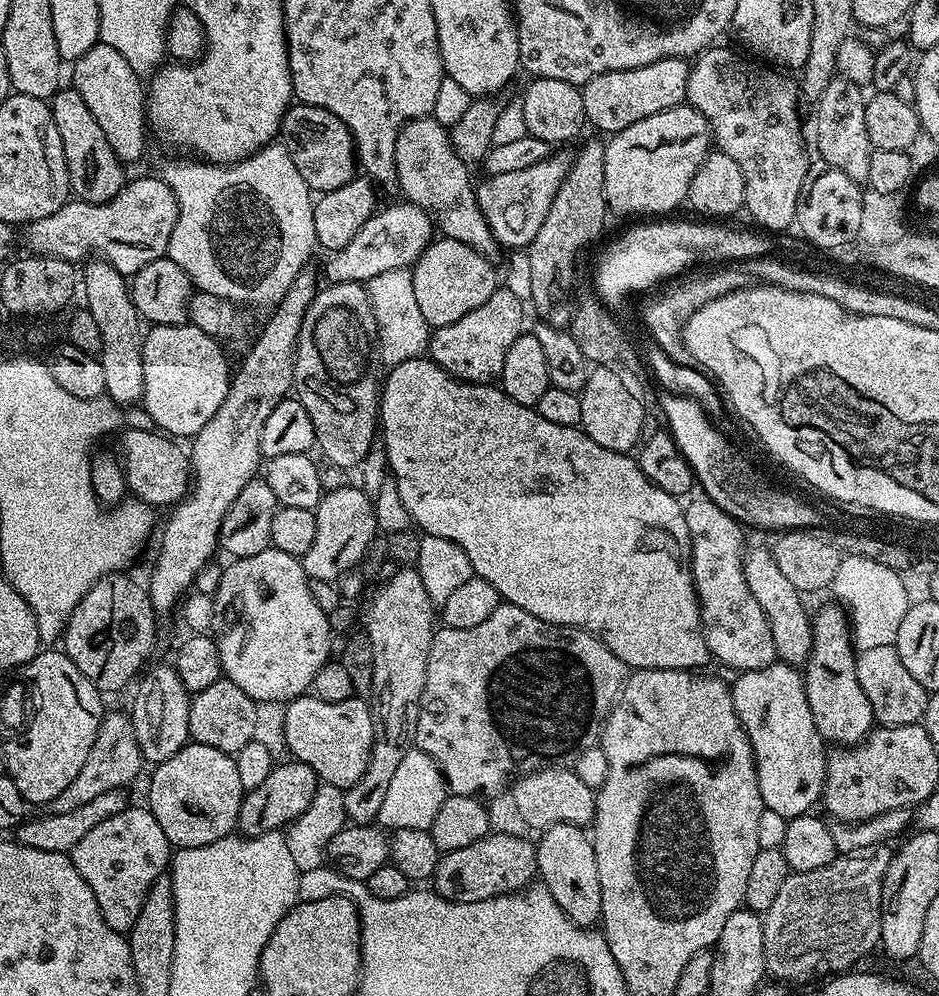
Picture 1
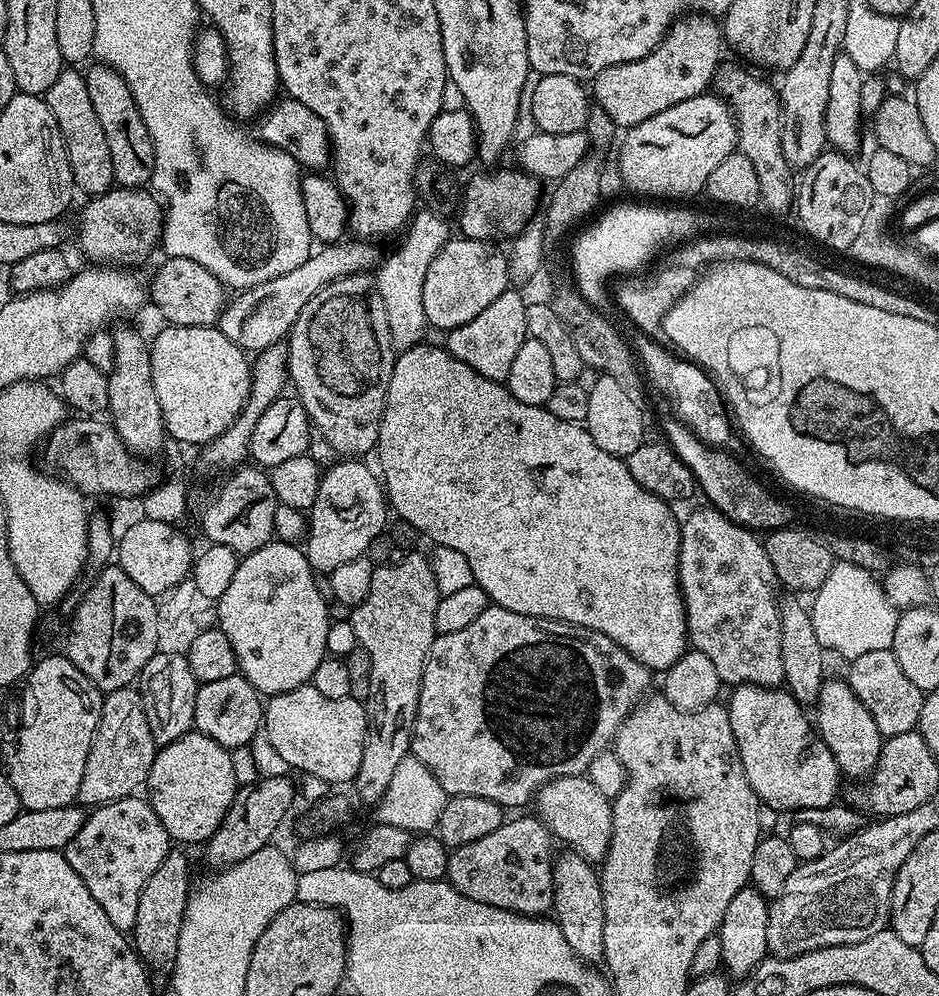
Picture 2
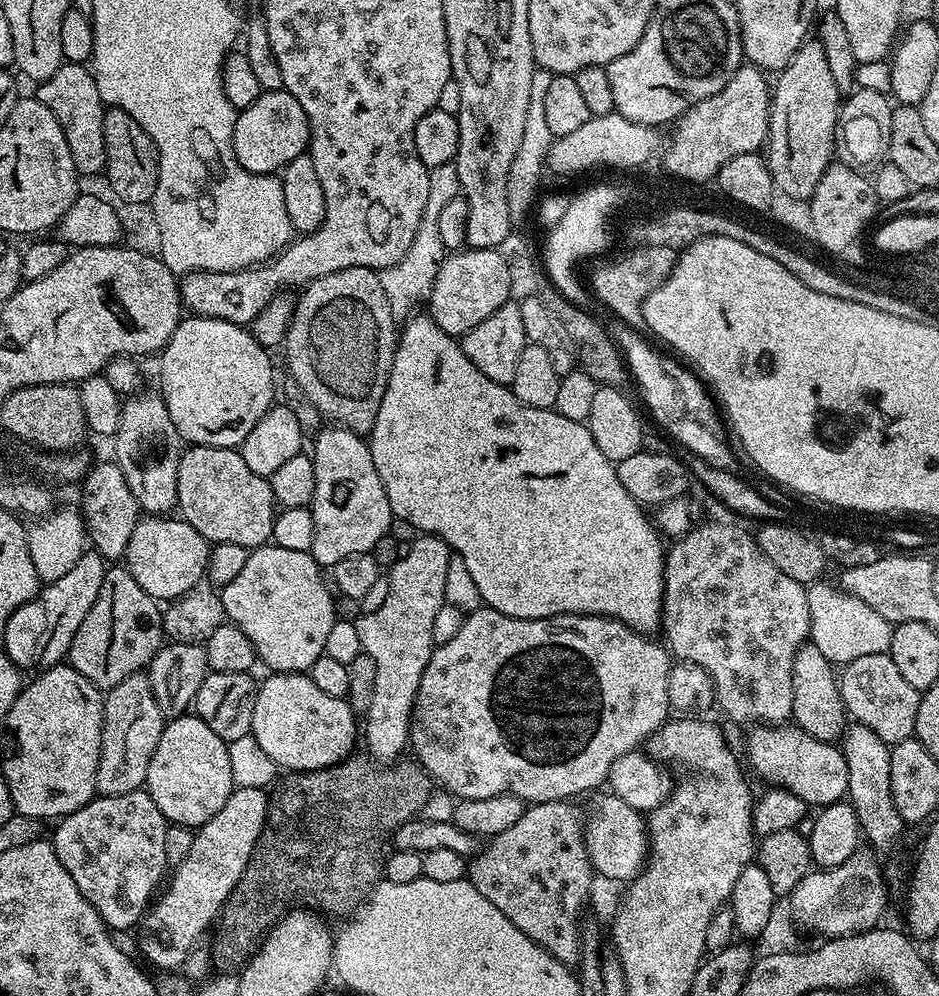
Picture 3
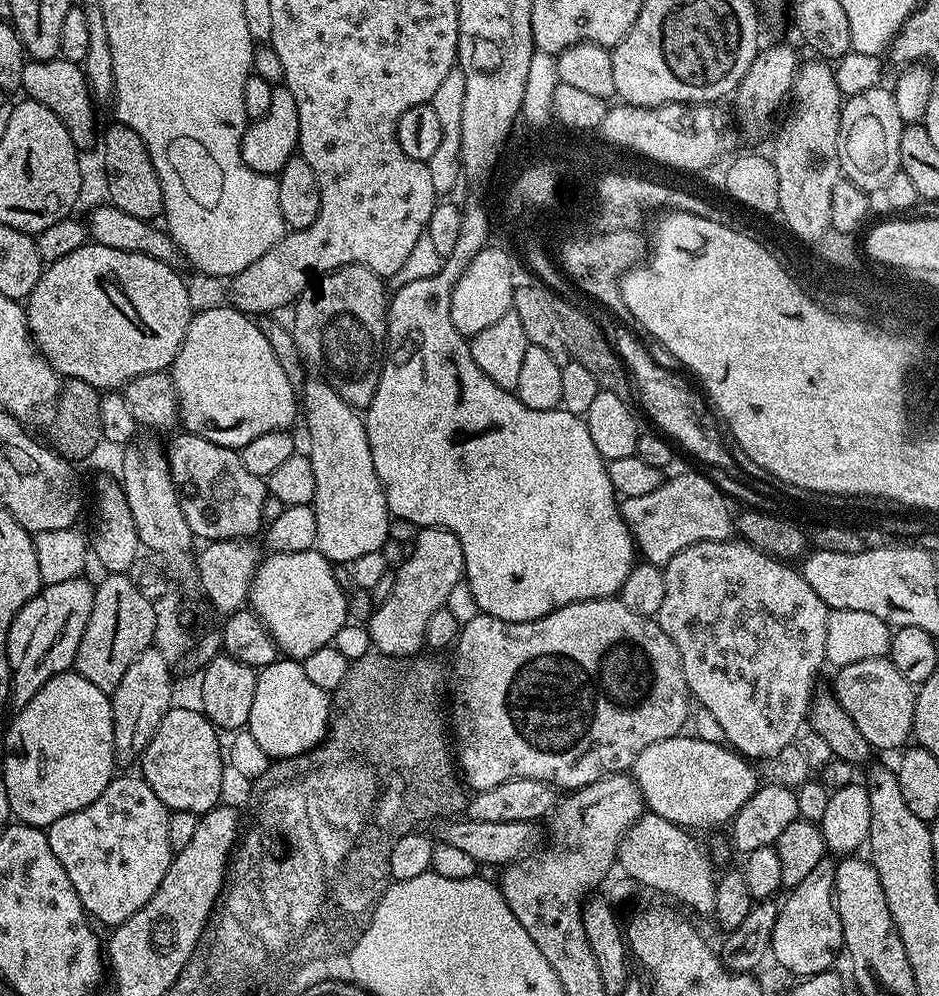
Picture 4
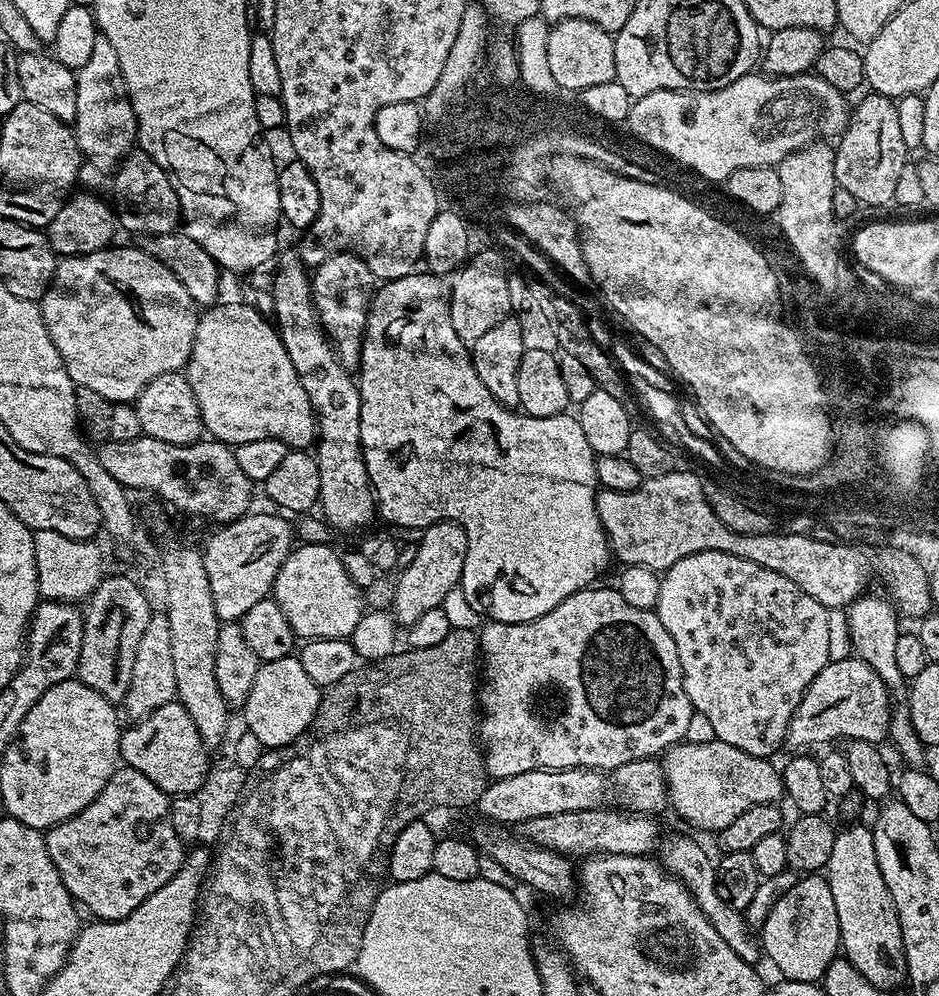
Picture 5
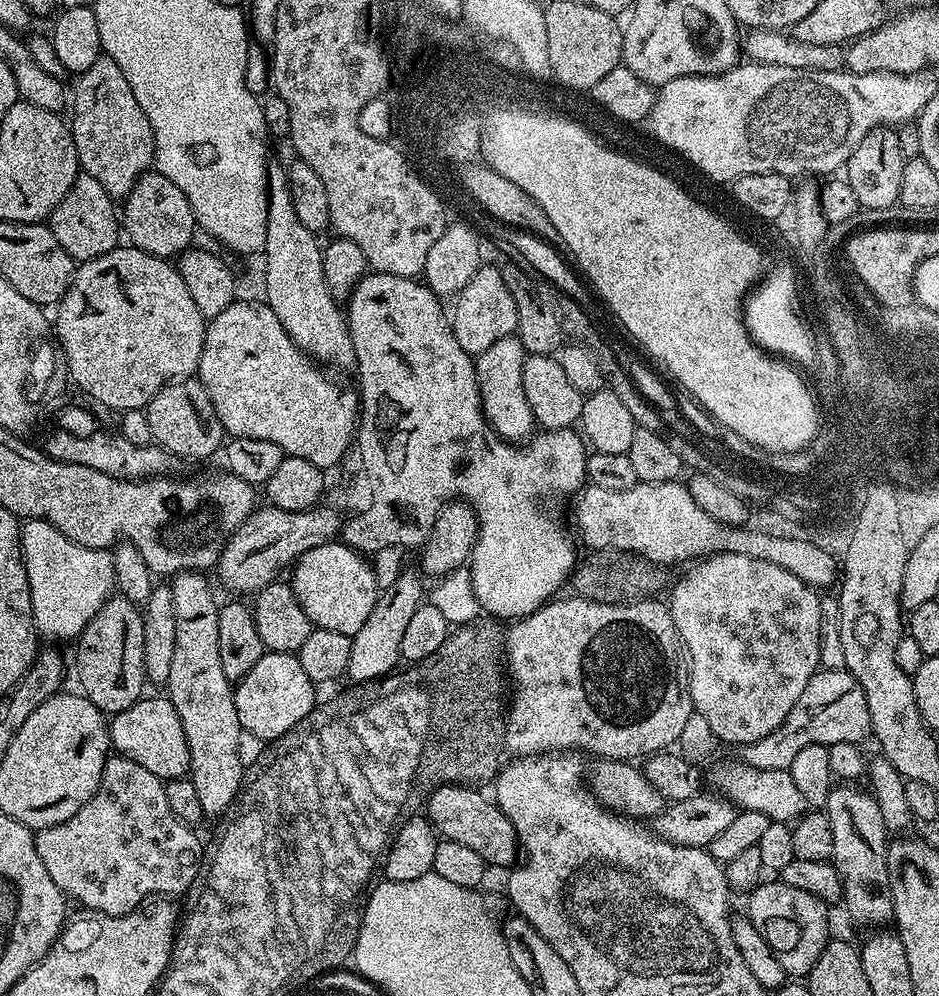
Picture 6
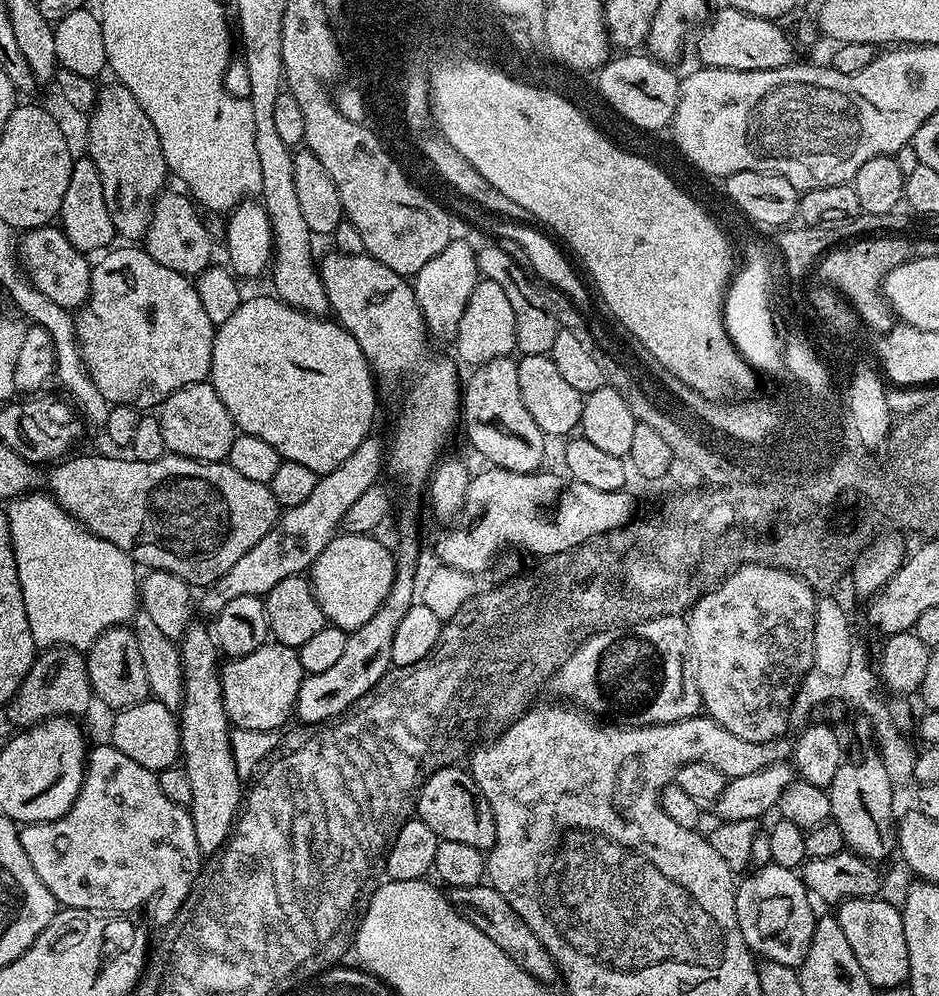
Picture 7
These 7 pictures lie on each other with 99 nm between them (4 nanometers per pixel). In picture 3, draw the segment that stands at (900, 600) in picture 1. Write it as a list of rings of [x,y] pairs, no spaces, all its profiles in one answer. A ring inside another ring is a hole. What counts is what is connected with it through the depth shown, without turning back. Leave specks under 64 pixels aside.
[[[817,582],[808,588],[810,606],[810,643],[818,646],[822,654],[833,666],[843,666],[866,654],[888,652],[892,641],[893,625],[882,614],[870,610],[862,598],[854,598],[852,593],[835,583]],[[836,587],[836,588],[835,588]]]

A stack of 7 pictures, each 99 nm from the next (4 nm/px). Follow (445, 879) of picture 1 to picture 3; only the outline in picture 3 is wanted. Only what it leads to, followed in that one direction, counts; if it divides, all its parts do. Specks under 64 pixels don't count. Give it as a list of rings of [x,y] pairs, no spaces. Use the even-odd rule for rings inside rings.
[[[566,800],[528,804],[522,818],[514,822],[502,834],[491,837],[480,850],[467,861],[466,879],[482,894],[482,898],[494,902],[526,938],[542,946],[558,962],[572,966],[580,959],[580,911],[592,892],[594,873],[588,851],[584,845],[582,816],[576,813],[575,803]]]

